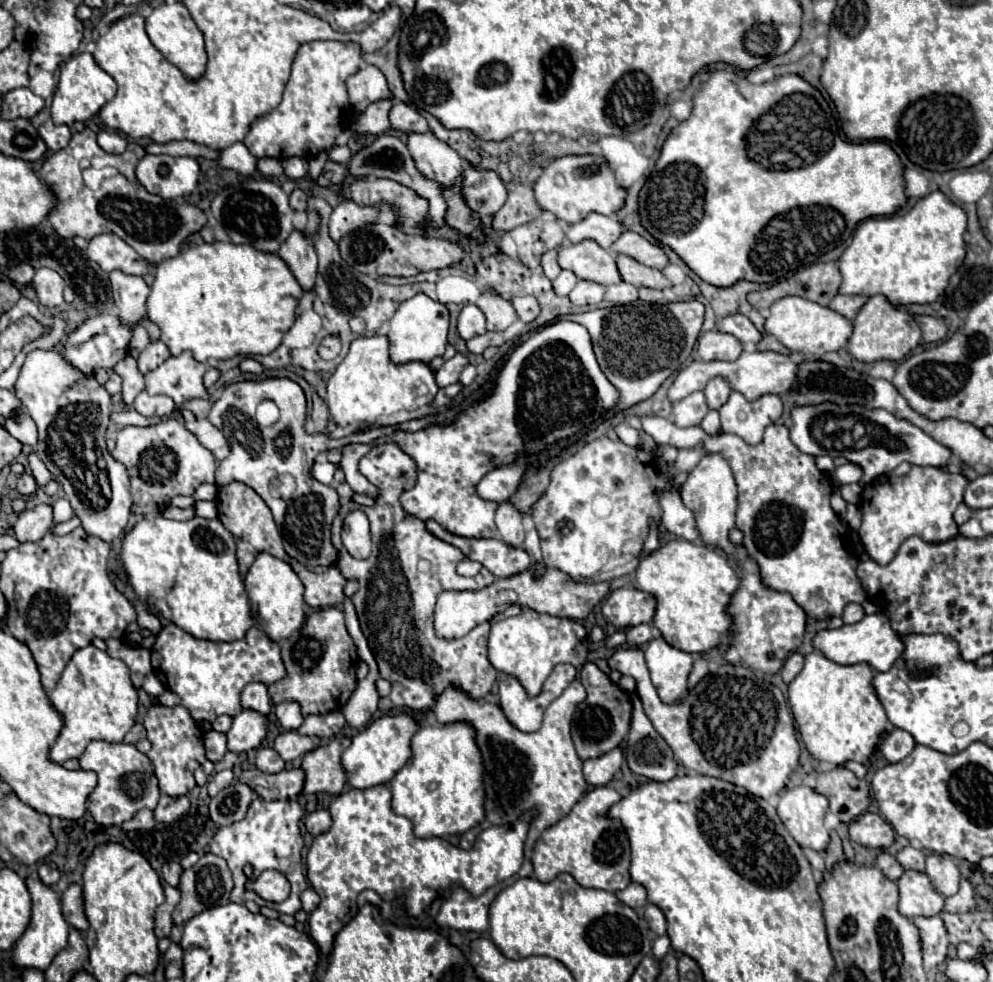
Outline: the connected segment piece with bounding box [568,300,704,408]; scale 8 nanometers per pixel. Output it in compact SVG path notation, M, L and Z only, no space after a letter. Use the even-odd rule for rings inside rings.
M690 300L676 304L612 306L570 314L568 320L582 324L590 332L598 364L610 384L620 392L618 408L628 408L650 398L688 360L702 328L704 304Z

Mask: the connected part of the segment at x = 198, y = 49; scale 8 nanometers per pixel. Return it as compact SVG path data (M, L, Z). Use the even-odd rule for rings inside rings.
M182 2L162 4L162 6L154 8L150 12L150 16L146 16L146 32L152 40L152 44L166 56L166 60L170 60L174 66L178 66L186 74L188 80L196 80L204 74L206 52L204 52L202 32L196 28L190 12L186 10L186 6Z

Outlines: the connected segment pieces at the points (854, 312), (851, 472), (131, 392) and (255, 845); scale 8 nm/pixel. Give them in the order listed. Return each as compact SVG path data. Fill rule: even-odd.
M838 294L832 302L830 302L830 308L836 310L838 314L854 320L858 316L858 310L868 302L866 296L844 296L844 294Z
M846 462L844 466L836 468L836 480L838 484L850 484L850 482L858 482L862 478L862 468L854 466L852 462Z
M126 354L122 358L122 362L118 362L114 366L114 372L118 372L122 376L122 380L124 380L124 386L122 386L124 402L132 404L136 394L144 390L144 376L140 374L140 370L136 366L136 358L132 354Z
M254 792L250 810L246 812L242 822L234 822L234 826L226 826L226 828L218 828L218 832L214 834L212 842L210 842L210 850L224 858L228 862L228 868L232 870L232 878L234 878L234 888L230 892L230 900L236 904L246 904L248 900L256 902L258 906L270 906L274 910L278 910L280 914L296 914L302 908L300 902L300 894L308 888L304 870L302 870L302 848L304 848L304 838L300 834L300 818L302 818L302 808L300 804L294 800L264 800L260 794ZM264 870L278 870L282 872L292 886L290 896L280 902L266 902L262 900L256 892L246 892L244 884L246 880L254 880L260 876L260 872Z

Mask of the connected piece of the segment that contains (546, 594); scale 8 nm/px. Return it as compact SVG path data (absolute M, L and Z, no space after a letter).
M534 566L518 572L510 578L498 578L490 586L482 590L452 590L452 592L442 592L436 602L436 612L434 612L434 628L436 634L442 638L460 638L468 634L474 626L480 622L492 620L492 616L510 604L518 606L528 606L536 612L544 612L550 616L564 616L572 620L584 620L594 606L598 606L610 592L608 582L598 582L598 584L586 584L586 582L574 582L568 574L562 574L560 570L546 568L544 574L536 574Z

